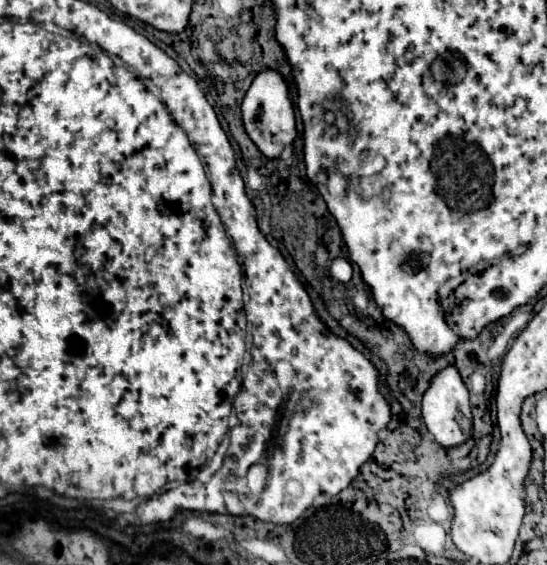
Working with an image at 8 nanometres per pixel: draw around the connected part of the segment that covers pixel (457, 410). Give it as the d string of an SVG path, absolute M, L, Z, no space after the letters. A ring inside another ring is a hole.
M447 365L445 369L437 371L431 377L431 383L429 383L427 391L423 393L423 421L429 429L429 433L433 435L433 439L443 447L455 447L471 435L473 417L471 417L471 405L469 405L469 391L455 365ZM461 417L465 417L465 433L459 427Z

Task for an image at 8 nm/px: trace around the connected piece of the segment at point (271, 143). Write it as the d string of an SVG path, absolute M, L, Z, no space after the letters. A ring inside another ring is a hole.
M265 69L265 71L257 73L257 77L253 79L253 83L241 103L241 111L243 111L243 125L245 125L247 135L257 145L257 149L269 159L279 157L283 151L283 145L293 143L293 139L297 137L295 109L289 99L289 87L287 87L283 75L275 69Z

